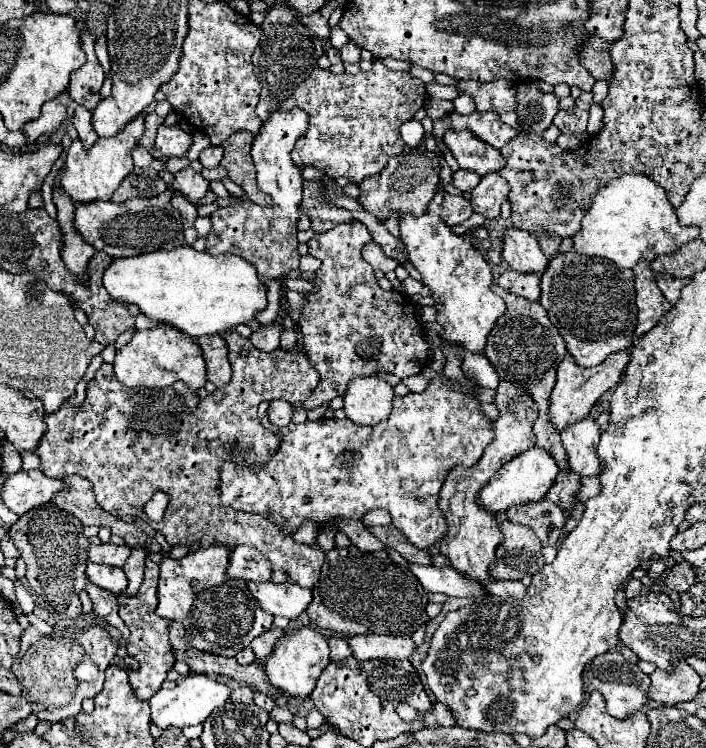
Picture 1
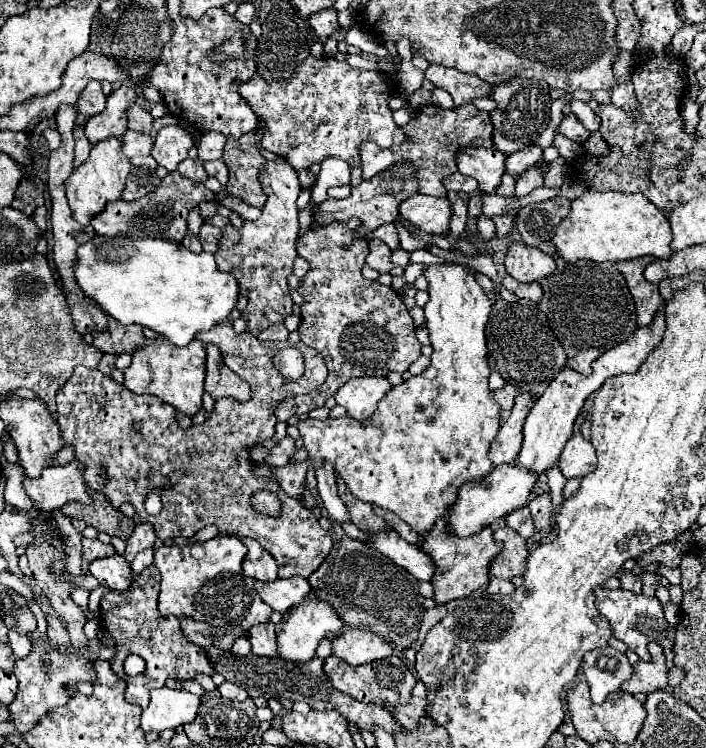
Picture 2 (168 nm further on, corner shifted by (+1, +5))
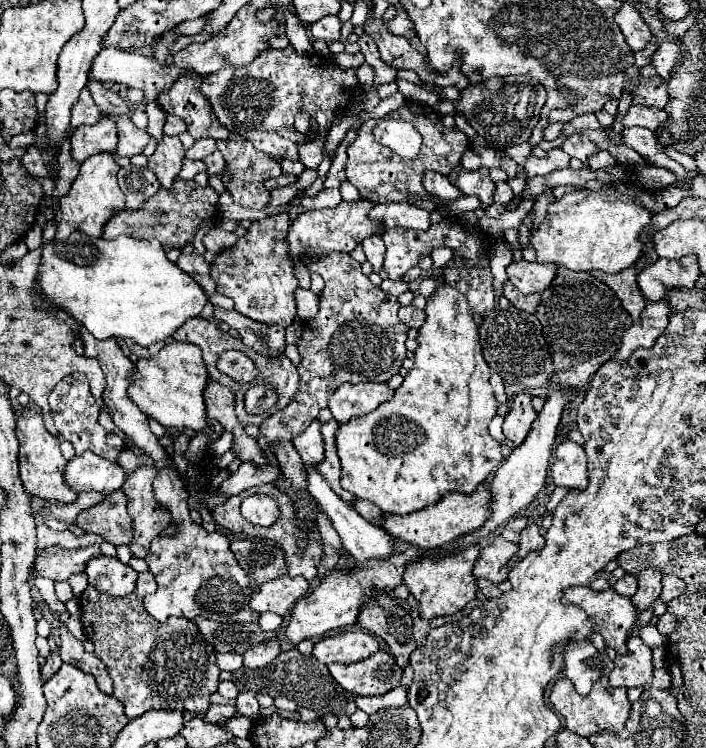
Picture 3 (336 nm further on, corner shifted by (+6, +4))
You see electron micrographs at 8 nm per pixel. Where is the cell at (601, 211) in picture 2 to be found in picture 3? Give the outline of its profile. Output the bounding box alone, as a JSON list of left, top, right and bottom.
[530,190,652,274]

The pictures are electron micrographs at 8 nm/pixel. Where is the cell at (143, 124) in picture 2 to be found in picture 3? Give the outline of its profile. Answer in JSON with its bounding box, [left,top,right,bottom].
[88,80,132,116]

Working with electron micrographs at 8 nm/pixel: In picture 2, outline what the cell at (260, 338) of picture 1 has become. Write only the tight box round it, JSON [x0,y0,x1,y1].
[215,161,301,333]

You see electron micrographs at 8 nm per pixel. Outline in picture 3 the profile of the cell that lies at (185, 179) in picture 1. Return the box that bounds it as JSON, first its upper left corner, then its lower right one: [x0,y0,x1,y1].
[180,160,206,180]

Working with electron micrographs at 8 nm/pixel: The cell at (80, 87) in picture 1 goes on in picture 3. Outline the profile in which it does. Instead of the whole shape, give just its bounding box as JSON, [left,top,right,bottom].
[70,88,102,128]

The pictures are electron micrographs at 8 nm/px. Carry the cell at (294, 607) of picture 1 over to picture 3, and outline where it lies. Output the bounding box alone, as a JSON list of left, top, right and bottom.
[250,576,310,614]

